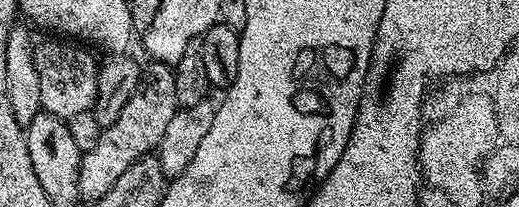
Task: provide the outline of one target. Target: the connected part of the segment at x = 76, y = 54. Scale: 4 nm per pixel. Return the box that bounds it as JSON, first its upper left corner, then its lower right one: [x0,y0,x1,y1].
[34,40,99,120]

